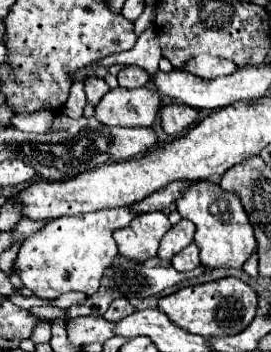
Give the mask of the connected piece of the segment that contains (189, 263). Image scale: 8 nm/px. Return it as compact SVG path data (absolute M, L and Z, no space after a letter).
M191 243L189 247L185 247L183 251L179 251L173 259L171 259L171 263L173 263L173 267L177 269L177 271L183 271L183 273L187 273L187 271L193 271L195 267L199 267L199 249L197 249L197 245L195 243Z

